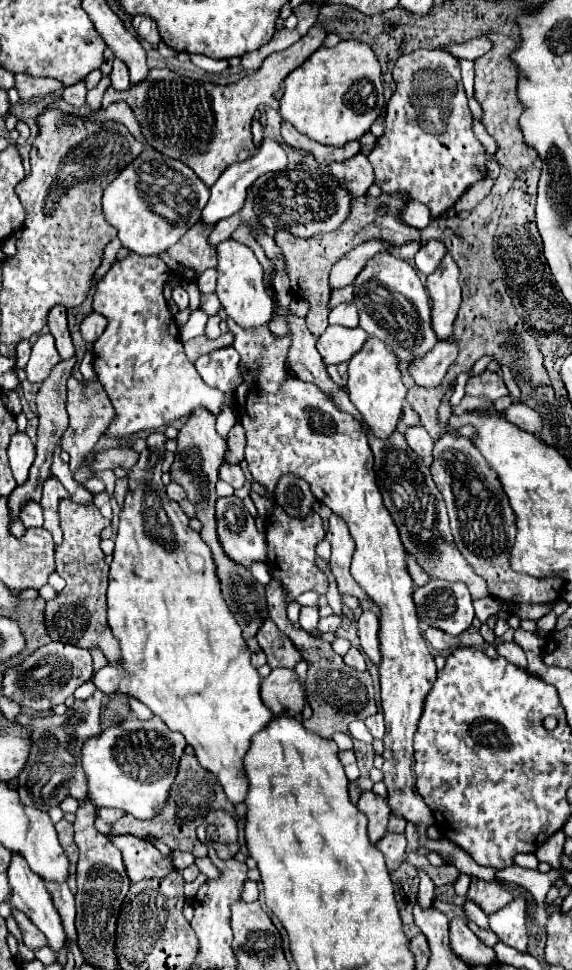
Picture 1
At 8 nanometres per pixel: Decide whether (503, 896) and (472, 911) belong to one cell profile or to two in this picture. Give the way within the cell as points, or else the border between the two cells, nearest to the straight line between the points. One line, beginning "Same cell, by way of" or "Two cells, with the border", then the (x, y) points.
Two cells, with the border (466, 899), (472, 900), (475, 904), (478, 904), (481, 907), (481, 910), (484, 910), (487, 913), (488, 917)

